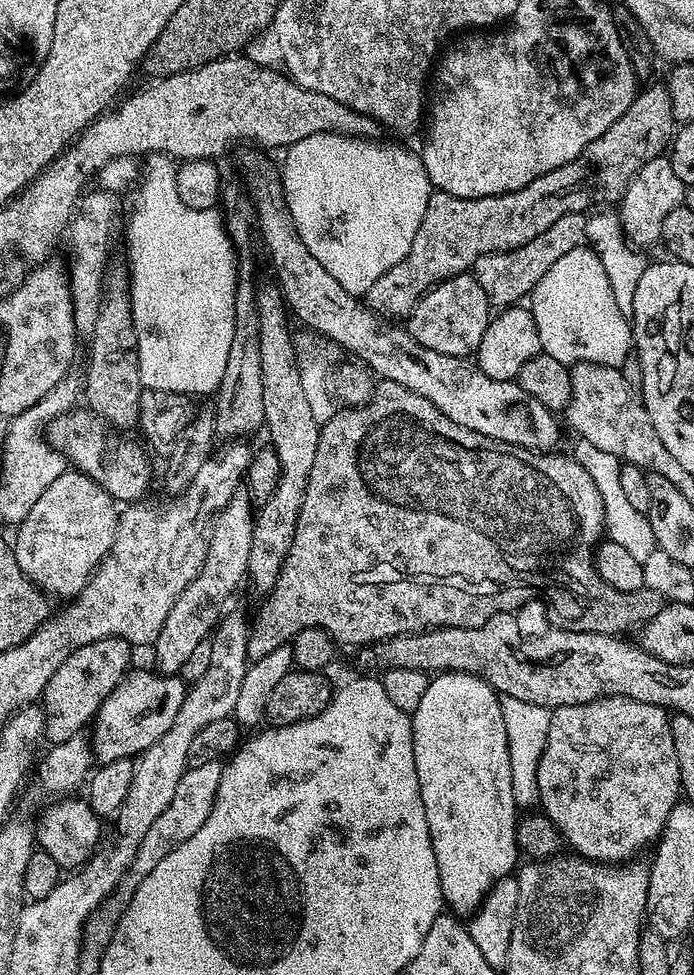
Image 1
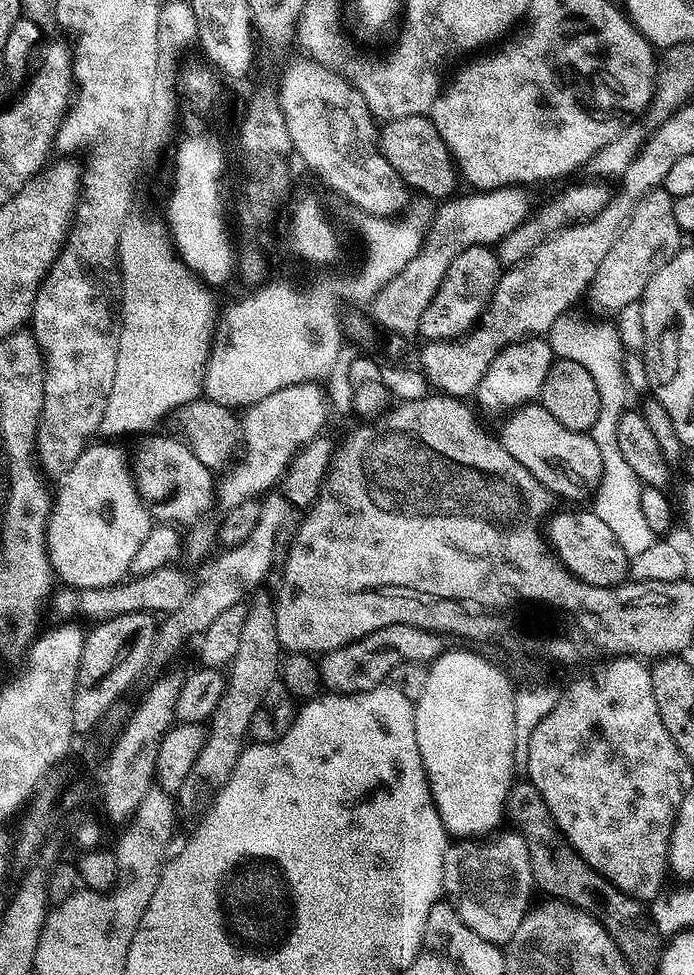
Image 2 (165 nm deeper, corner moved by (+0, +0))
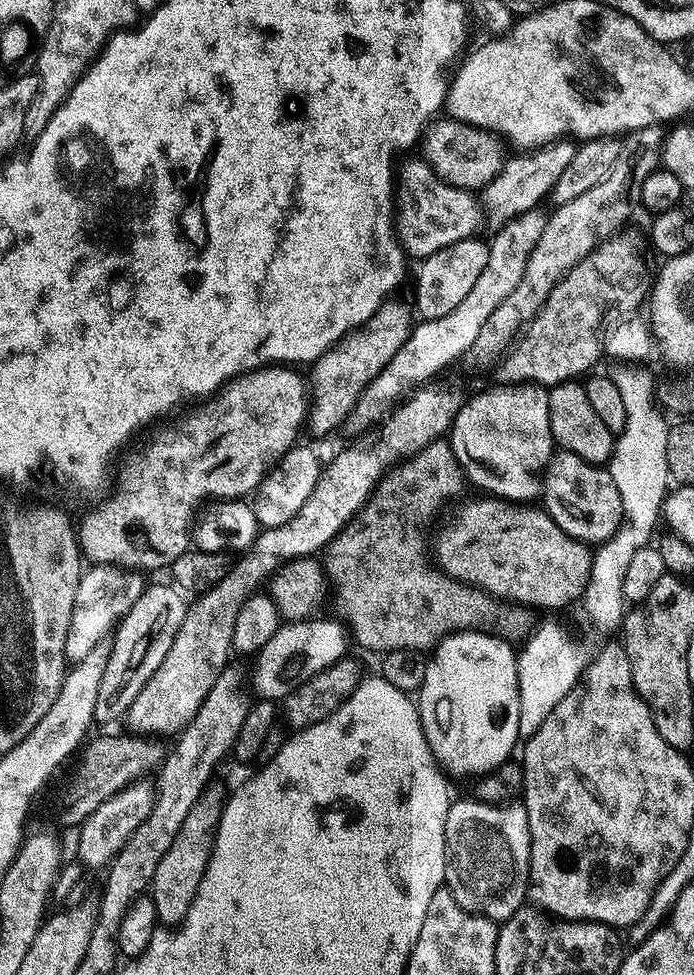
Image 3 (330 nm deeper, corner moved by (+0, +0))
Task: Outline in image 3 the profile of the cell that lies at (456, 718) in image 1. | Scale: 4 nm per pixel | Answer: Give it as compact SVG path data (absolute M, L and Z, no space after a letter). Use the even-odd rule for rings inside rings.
M455 632L431 649L425 666L425 680L418 691L418 707L426 742L437 764L449 777L473 776L493 772L500 764L509 763L512 751L517 751L518 710L518 652L509 641L485 632Z

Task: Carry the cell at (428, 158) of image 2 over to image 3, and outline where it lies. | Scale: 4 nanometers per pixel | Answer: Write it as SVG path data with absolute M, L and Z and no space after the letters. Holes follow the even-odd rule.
M433 119L424 129L422 159L432 167L434 174L442 182L455 188L465 188L471 193L483 190L499 174L504 165L506 151L504 152L505 145L501 137L484 128L475 128L473 124L467 124L461 120L440 119Z

